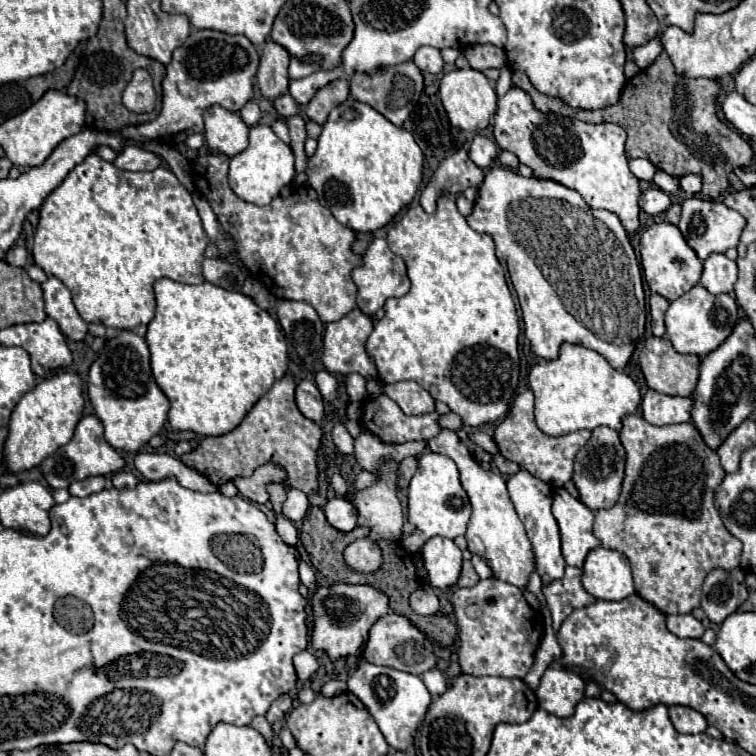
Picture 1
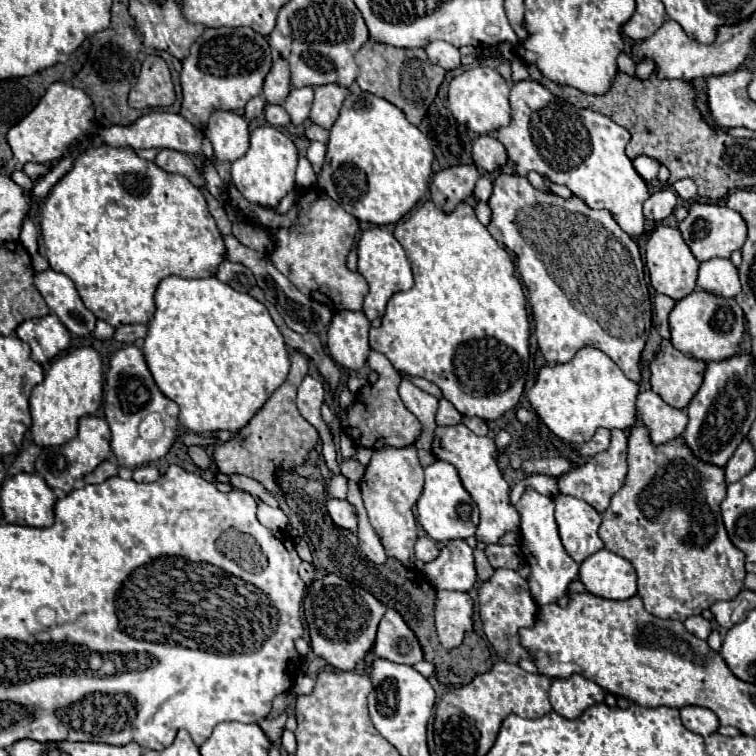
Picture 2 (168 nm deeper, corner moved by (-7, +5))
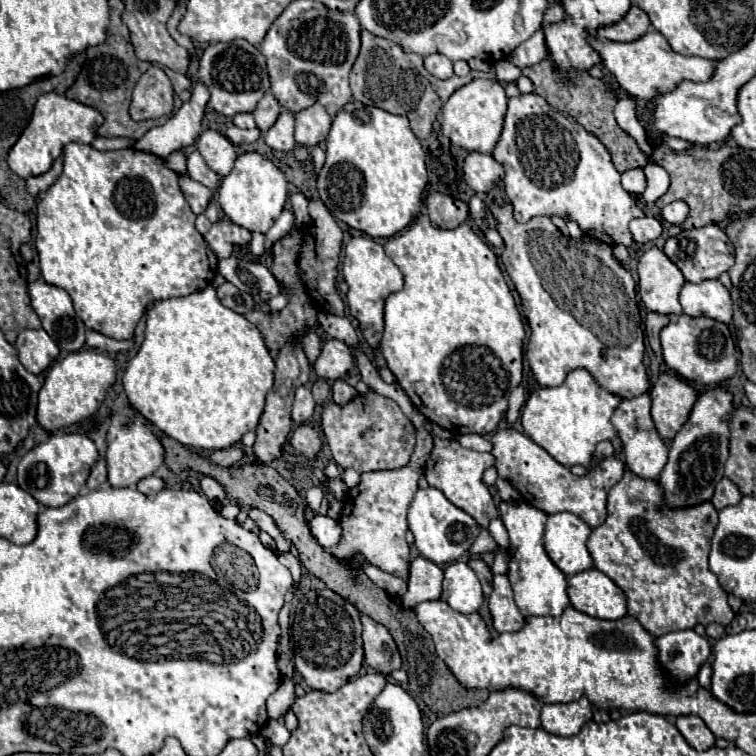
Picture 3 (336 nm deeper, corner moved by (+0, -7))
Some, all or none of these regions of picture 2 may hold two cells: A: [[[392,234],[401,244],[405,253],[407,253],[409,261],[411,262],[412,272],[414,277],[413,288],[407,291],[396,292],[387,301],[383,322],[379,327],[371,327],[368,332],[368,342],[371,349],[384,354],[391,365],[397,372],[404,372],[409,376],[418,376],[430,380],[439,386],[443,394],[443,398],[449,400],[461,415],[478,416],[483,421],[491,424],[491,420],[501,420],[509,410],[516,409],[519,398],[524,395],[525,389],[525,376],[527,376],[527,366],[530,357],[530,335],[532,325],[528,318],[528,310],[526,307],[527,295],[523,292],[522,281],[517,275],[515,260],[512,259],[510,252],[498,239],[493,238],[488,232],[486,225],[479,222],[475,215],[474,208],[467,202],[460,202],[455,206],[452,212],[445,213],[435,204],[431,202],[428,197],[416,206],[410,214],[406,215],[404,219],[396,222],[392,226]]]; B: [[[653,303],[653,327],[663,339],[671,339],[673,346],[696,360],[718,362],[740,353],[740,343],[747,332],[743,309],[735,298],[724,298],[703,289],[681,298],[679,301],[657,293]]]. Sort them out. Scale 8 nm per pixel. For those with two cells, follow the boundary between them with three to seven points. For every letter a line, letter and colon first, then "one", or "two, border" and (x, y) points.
A: one
B: two, border (676, 301), (667, 317), (670, 338)

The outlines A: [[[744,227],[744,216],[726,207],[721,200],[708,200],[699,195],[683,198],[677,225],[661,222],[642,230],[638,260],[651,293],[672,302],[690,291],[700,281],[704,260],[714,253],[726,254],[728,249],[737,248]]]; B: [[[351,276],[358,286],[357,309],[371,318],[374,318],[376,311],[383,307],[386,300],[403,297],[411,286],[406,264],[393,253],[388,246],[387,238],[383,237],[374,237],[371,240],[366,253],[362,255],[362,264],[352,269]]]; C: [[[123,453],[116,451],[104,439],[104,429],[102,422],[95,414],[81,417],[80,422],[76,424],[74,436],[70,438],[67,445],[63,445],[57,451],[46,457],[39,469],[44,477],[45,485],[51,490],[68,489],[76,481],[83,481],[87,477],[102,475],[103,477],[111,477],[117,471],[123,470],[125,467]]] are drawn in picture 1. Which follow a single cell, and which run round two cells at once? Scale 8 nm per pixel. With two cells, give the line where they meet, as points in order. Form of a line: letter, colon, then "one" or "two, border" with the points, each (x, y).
A: two, border (677, 225), (678, 231), (685, 242), (702, 262)
B: one
C: one

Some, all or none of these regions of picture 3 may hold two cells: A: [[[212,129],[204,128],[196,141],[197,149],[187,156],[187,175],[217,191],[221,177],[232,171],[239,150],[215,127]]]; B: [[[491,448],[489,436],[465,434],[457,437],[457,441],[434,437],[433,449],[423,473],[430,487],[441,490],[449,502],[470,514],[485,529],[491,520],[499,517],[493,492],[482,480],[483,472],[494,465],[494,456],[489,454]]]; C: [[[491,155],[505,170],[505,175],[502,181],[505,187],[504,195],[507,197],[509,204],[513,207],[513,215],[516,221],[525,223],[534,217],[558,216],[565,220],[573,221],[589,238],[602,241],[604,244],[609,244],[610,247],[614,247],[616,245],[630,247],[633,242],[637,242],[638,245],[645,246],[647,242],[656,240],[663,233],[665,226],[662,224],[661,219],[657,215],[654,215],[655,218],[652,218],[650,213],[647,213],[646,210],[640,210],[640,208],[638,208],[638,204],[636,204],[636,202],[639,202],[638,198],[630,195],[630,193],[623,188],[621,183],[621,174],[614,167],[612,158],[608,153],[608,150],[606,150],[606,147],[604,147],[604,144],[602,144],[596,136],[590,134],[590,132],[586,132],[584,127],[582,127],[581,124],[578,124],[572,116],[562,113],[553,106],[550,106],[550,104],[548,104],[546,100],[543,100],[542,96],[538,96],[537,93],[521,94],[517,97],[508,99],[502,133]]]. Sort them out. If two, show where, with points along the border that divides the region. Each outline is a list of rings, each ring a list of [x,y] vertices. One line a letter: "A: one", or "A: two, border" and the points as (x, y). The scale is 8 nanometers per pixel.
A: two, border (197, 149), (203, 160), (220, 177)
B: two, border (456, 441), (464, 447), (488, 453)
C: two, border (647, 213), (643, 216), (635, 217), (629, 222), (629, 234), (633, 241)

